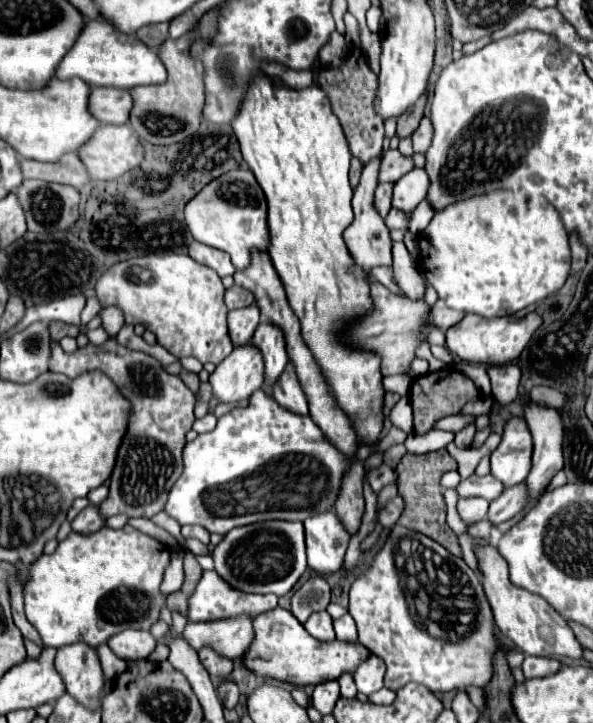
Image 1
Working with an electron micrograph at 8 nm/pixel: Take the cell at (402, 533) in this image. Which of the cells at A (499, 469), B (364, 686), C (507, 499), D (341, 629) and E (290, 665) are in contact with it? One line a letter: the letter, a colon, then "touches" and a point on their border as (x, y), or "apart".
A: apart
B: touches (384, 665)
C: apart
D: touches (354, 625)
E: touches (365, 645)

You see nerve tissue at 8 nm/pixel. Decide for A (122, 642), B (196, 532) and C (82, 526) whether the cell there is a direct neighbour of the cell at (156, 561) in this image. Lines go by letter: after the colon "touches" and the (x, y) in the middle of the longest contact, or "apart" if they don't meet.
A: touches (126, 629)
B: apart
C: touches (87, 534)

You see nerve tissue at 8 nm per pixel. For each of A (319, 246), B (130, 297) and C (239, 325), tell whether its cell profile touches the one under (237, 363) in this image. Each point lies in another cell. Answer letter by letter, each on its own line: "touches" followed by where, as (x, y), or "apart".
A: apart
B: touches (225, 357)
C: touches (241, 346)

